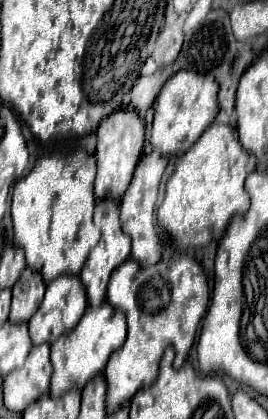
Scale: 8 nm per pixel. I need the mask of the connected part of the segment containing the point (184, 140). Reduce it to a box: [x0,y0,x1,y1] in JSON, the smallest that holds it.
[152,71,218,155]

